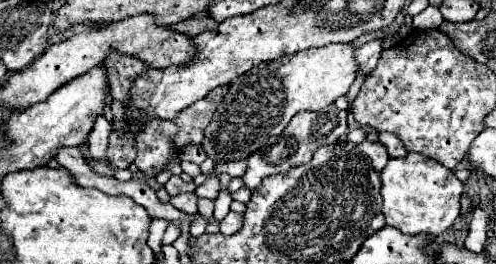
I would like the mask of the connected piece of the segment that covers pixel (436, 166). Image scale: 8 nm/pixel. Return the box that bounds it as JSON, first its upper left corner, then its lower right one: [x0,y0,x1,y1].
[381,153,463,235]

